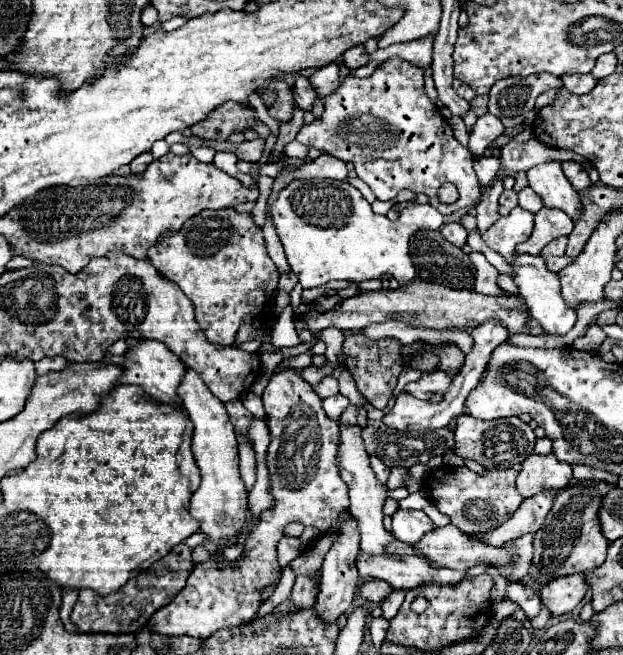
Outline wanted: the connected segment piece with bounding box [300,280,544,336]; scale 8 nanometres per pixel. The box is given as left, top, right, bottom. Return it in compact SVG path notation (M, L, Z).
M414 280L406 284L400 290L378 290L378 292L360 292L340 304L340 308L334 308L330 312L320 314L316 306L310 308L310 312L300 318L304 324L308 324L308 330L314 336L320 336L324 328L340 328L340 330L360 330L366 328L374 322L386 322L386 320L404 320L414 326L422 328L470 328L470 326L480 326L488 320L494 320L502 324L508 334L532 334L540 336L544 330L540 324L530 316L526 302L520 296L484 296L472 290L452 290L446 286L430 284L430 282L420 282Z

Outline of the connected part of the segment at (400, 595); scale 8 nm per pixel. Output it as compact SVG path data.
M394 590L394 592L382 602L380 608L382 608L382 616L384 616L386 620L392 620L392 618L396 616L400 604L404 602L404 596L406 596L406 590Z

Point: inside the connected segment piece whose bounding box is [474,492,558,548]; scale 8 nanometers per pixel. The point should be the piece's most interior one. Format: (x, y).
(528, 518)

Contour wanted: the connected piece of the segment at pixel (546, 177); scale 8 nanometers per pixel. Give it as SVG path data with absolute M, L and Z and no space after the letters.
M560 162L538 164L526 172L528 186L542 198L544 208L558 208L566 212L574 222L582 214L582 198L580 194L568 184Z

